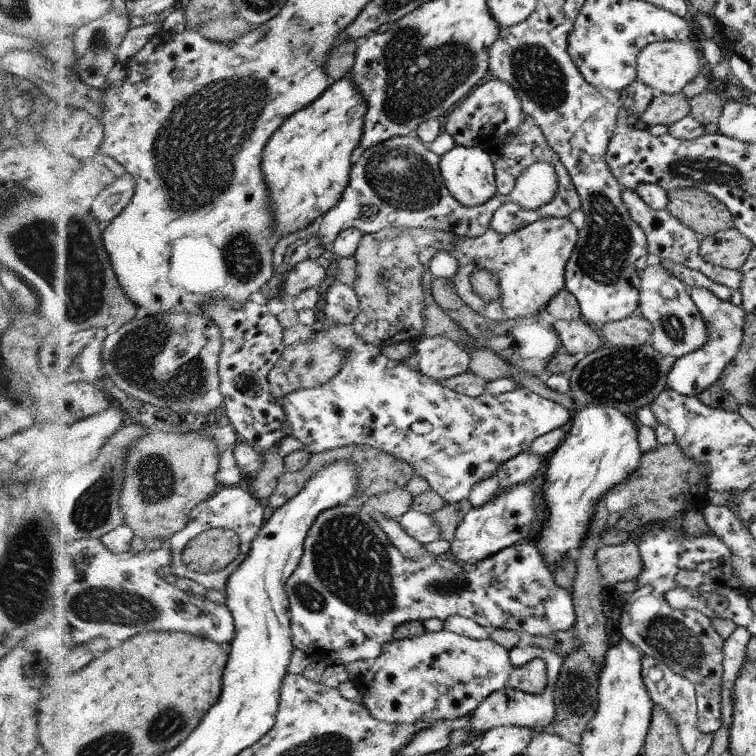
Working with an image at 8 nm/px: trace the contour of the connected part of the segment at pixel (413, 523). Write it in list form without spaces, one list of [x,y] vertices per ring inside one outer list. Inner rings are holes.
[[[409,509],[399,520],[403,530],[422,545],[444,536],[440,524],[424,512]]]

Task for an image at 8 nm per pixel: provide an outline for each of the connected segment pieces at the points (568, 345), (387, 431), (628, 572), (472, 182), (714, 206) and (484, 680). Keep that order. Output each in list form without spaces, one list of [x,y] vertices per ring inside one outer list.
[[[582,317],[572,321],[556,319],[552,324],[564,344],[563,351],[569,354],[587,356],[602,347],[601,336]]]
[[[330,323],[322,328],[318,337],[326,342],[334,341],[336,346],[344,349],[347,354],[348,362],[344,364],[343,369],[336,377],[332,378],[331,381],[326,382],[324,385],[291,393],[288,397],[283,399],[283,408],[285,409],[285,414],[288,414],[287,421],[294,430],[293,439],[301,441],[304,444],[304,449],[310,453],[312,457],[319,453],[326,453],[333,449],[340,449],[353,445],[369,445],[373,449],[380,449],[383,452],[392,454],[393,456],[400,458],[404,463],[410,464],[414,470],[414,475],[423,477],[429,483],[429,488],[434,490],[437,494],[440,494],[440,497],[446,503],[458,503],[459,501],[468,500],[472,488],[478,485],[481,481],[495,476],[495,474],[502,469],[504,462],[516,457],[519,453],[526,452],[526,450],[530,449],[530,446],[534,444],[533,441],[536,438],[548,434],[548,432],[551,432],[552,430],[563,428],[571,420],[572,413],[569,412],[569,410],[560,406],[560,404],[546,400],[546,398],[542,398],[542,396],[534,394],[534,392],[523,387],[518,387],[514,391],[509,391],[500,395],[483,393],[477,398],[458,394],[458,392],[446,388],[446,386],[442,386],[442,384],[439,384],[435,379],[432,379],[427,375],[422,375],[416,367],[409,366],[404,362],[389,360],[382,354],[382,349],[364,343],[363,340],[355,334],[354,328],[350,325]]]
[[[630,538],[618,545],[605,545],[598,548],[595,562],[603,585],[612,591],[619,582],[635,580],[643,572],[642,554]]]
[[[456,145],[449,152],[441,157],[440,171],[448,191],[466,207],[484,205],[484,202],[491,200],[498,192],[495,182],[494,162],[488,154],[487,149],[479,147],[464,147]]]
[[[696,188],[667,192],[667,212],[704,238],[734,227],[732,214],[713,195]]]
[[[447,629],[441,632],[426,631],[422,635],[406,639],[393,639],[382,651],[368,671],[358,676],[353,683],[362,696],[363,706],[372,716],[384,723],[415,724],[419,721],[430,721],[436,724],[440,721],[450,721],[485,708],[486,701],[494,693],[502,692],[506,688],[540,694],[547,684],[545,663],[542,660],[531,659],[526,665],[516,667],[508,660],[506,650],[494,640],[472,640]]]

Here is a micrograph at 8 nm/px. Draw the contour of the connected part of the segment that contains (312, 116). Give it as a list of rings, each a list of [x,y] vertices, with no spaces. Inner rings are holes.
[[[347,75],[340,81],[332,82],[331,87],[327,89],[321,97],[319,97],[312,105],[309,105],[305,110],[297,113],[295,117],[291,117],[286,125],[271,139],[270,145],[267,147],[267,153],[264,158],[264,171],[267,175],[268,185],[271,189],[273,201],[273,210],[276,216],[277,229],[281,232],[281,237],[287,237],[290,234],[296,233],[298,230],[306,229],[314,220],[321,219],[328,211],[336,207],[351,181],[351,170],[354,168],[355,152],[362,141],[362,132],[364,129],[364,116],[368,111],[367,101],[364,99],[359,87],[355,84],[353,77]]]

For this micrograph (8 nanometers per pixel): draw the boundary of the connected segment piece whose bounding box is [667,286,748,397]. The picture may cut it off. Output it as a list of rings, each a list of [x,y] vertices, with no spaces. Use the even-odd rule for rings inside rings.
[[[688,287],[691,300],[698,308],[699,314],[707,327],[707,340],[699,350],[690,352],[677,359],[667,375],[667,387],[678,394],[688,397],[696,397],[712,384],[717,384],[726,366],[734,360],[743,345],[744,326],[746,315],[742,306],[737,306],[729,301],[719,300],[706,288]]]

